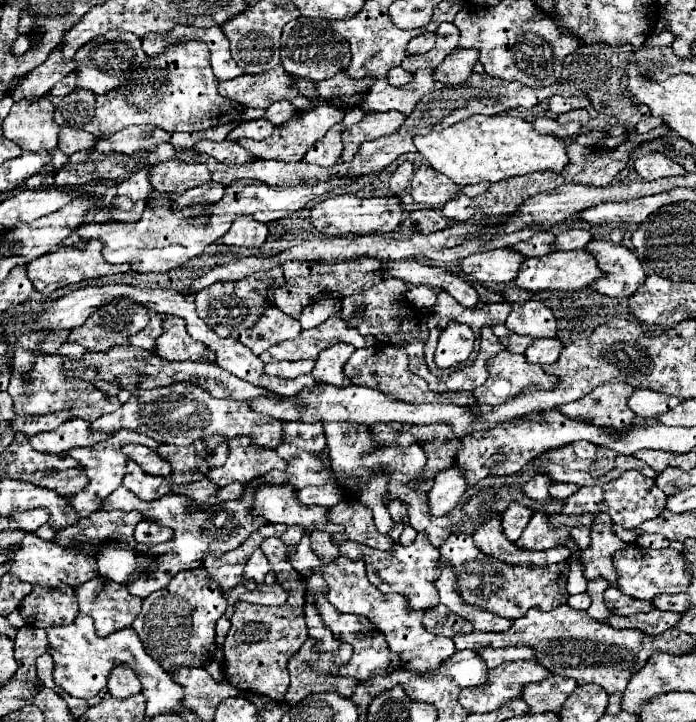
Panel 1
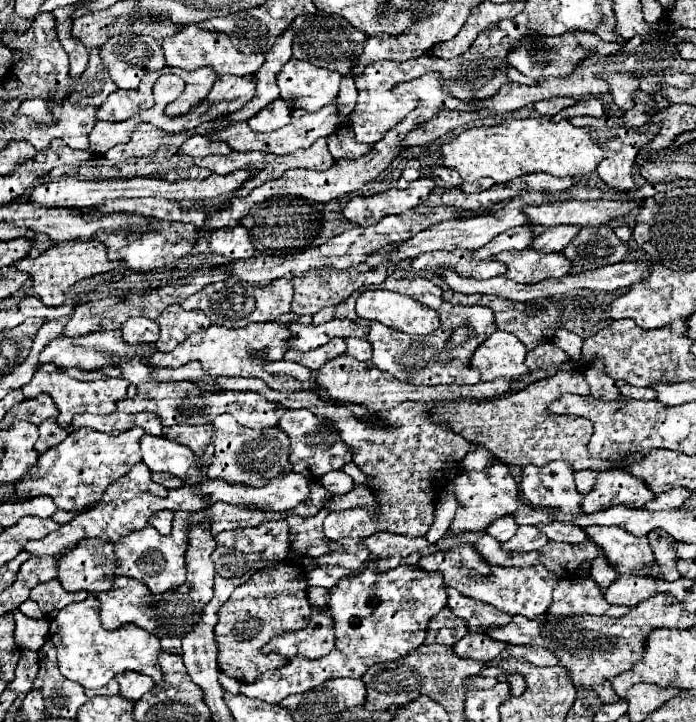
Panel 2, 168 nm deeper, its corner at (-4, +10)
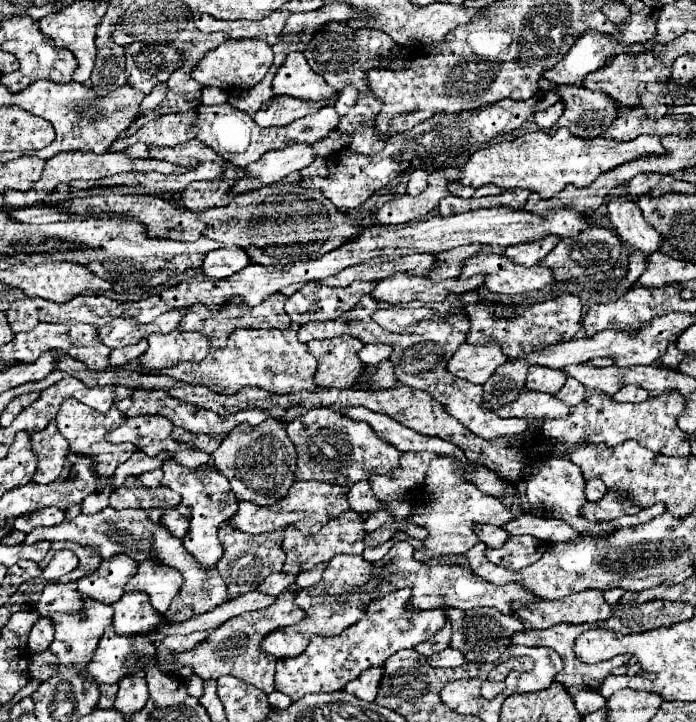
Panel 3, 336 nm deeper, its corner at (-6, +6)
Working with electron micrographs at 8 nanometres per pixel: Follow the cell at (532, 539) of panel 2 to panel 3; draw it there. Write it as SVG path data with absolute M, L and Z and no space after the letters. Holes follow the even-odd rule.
M509 536L501 548L487 548L487 558L509 570L521 570L543 556L543 542L533 536Z

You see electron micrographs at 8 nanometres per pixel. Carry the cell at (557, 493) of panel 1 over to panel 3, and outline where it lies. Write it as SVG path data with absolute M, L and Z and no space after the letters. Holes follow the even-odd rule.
M597 476L591 478L591 480L585 484L585 496L587 496L589 502L597 502L599 496L603 496L605 492L607 492L607 486L605 486Z

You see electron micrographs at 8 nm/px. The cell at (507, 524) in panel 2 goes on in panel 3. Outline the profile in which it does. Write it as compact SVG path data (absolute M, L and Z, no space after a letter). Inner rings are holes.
M481 524L481 526L475 528L475 532L477 532L479 540L481 540L483 544L487 544L489 548L499 548L499 546L503 546L503 542L507 542L507 536L509 536L503 528L491 526L491 524Z

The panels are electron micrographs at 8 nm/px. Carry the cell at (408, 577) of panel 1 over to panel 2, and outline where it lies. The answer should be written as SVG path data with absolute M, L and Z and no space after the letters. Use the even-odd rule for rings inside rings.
M375 532L373 536L365 538L363 544L373 556L401 554L403 564L385 574L375 572L375 564L369 564L365 572L341 580L335 588L331 588L329 610L333 612L337 630L335 648L317 660L295 656L279 670L261 674L253 684L243 684L241 694L265 700L269 704L279 704L283 698L291 694L303 694L331 678L361 678L369 666L397 660L423 644L429 630L429 620L447 606L447 592L441 574L421 572L417 566L409 566L407 558L415 550L421 550L423 556L437 552L437 546L429 546L427 538L423 536L407 538L393 532Z

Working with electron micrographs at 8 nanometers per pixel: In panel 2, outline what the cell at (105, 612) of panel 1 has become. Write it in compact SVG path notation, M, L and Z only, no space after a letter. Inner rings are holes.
M117 576L113 588L109 592L101 592L101 596L97 596L97 598L99 598L99 614L101 614L103 628L117 630L123 624L137 624L139 628L143 628L149 634L153 634L153 636L159 638L162 650L181 655L181 640L179 638L171 638L171 635L159 632L157 614L155 614L155 598L153 598L153 594L149 592L149 588L143 582L129 580L125 576Z

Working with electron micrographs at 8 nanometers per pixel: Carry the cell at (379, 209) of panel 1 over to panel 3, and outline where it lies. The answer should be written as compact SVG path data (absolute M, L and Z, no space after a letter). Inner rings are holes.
M443 168L439 172L429 174L429 186L425 192L411 196L411 194L403 194L397 196L389 202L385 202L375 214L373 218L379 224L405 224L409 220L421 220L425 218L443 196L449 194L447 184L453 180L459 180L461 174L457 168Z

